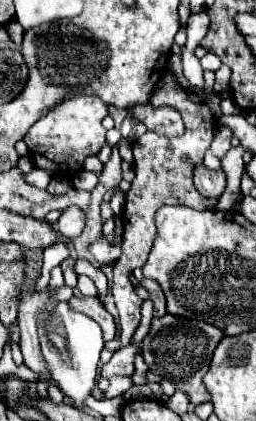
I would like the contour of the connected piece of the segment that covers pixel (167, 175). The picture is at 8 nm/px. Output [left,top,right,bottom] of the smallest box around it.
[110,75,218,345]

